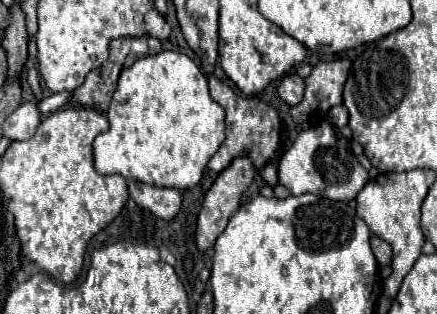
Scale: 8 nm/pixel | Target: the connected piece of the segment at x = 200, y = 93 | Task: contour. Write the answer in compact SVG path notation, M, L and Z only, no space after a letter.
M161 51L157 55L139 57L131 67L123 69L107 111L107 119L111 125L109 131L101 133L93 143L97 173L117 173L125 179L137 179L155 187L193 189L201 181L205 165L225 139L225 111L211 99L207 77L193 59L177 51Z

